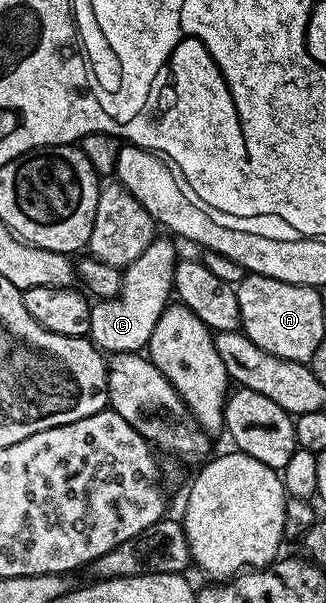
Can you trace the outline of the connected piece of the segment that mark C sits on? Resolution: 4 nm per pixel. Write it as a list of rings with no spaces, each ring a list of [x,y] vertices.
[[[153,239],[124,269],[120,296],[112,300],[98,299],[90,307],[88,339],[92,340],[102,353],[141,352],[148,349],[149,339],[155,330],[155,322],[159,322],[174,295],[173,275],[176,272],[179,255],[176,246],[172,244],[174,241],[169,240]]]

